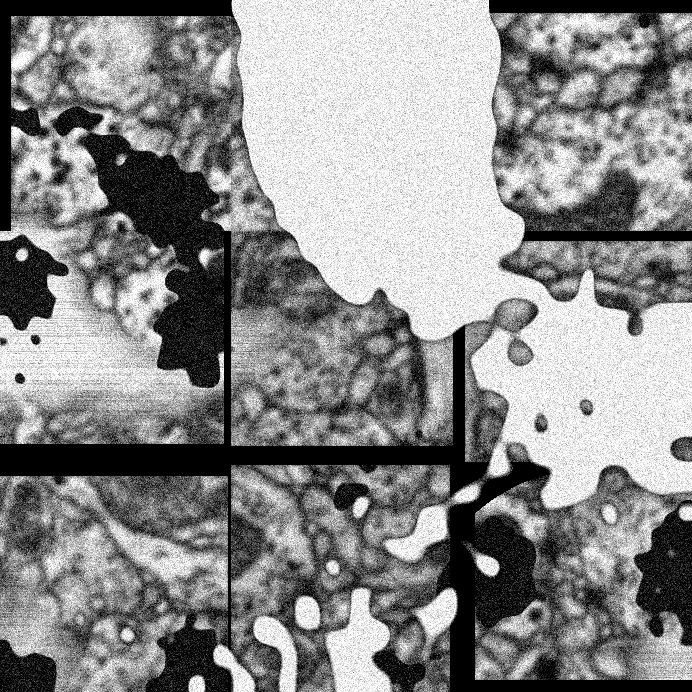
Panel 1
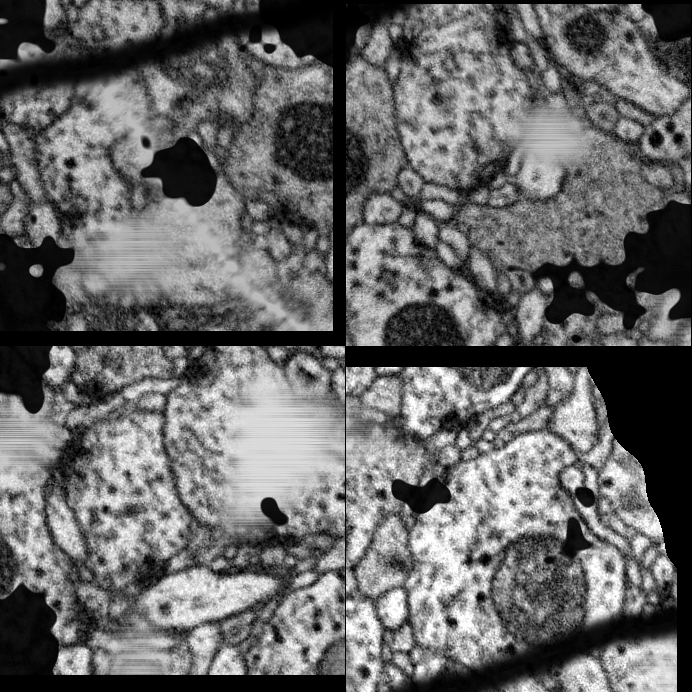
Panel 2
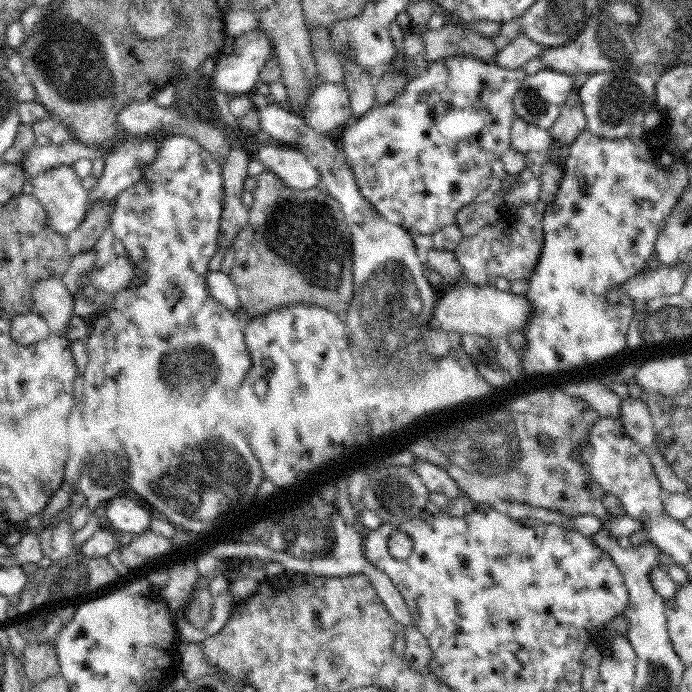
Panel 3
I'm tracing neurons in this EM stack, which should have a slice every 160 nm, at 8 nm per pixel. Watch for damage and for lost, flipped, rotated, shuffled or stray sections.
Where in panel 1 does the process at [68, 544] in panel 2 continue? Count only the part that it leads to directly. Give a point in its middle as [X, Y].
[619, 87]

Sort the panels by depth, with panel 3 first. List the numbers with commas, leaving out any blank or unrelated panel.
3, 1, 2

